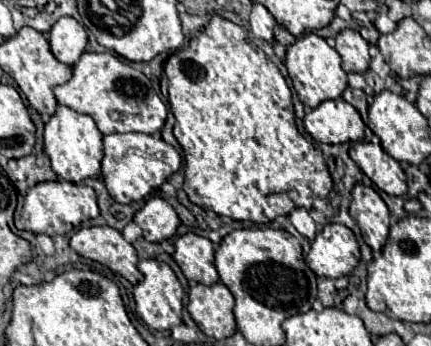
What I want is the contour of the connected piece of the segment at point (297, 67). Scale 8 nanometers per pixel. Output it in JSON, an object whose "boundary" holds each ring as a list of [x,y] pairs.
{"boundary":[[[307,33],[307,35],[299,37],[291,47],[287,47],[285,67],[287,67],[287,73],[291,77],[291,83],[299,95],[301,103],[311,109],[327,99],[341,97],[343,91],[347,89],[347,73],[341,69],[339,53],[333,47],[329,47],[327,41],[315,33]]]}

